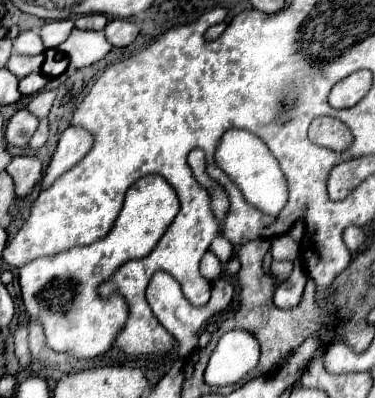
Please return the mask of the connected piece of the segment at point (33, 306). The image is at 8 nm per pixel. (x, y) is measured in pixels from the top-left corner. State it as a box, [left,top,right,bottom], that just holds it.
[19,175,179,359]

